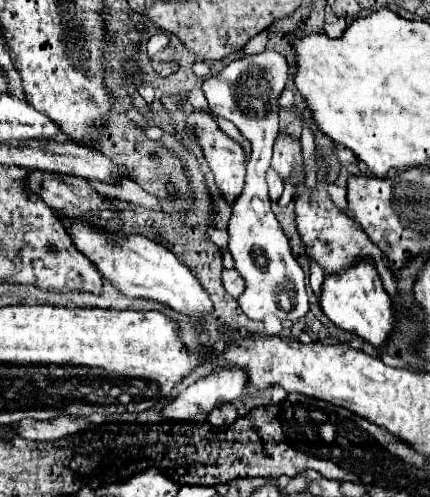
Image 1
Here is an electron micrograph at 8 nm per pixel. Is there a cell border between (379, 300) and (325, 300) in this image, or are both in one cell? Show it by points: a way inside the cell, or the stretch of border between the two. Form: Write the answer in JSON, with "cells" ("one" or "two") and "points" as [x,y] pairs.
{"cells":"one","points":[[376,303]]}

